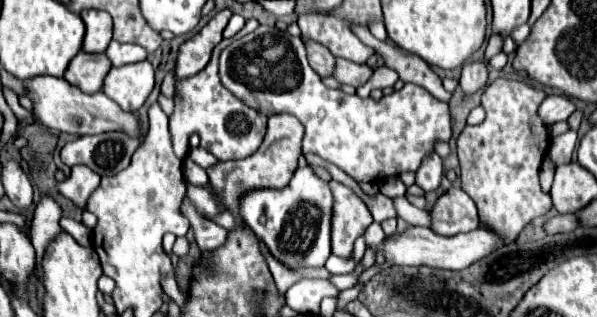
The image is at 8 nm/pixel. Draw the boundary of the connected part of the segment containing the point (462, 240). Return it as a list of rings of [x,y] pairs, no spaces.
[[[410,227],[410,229],[402,231],[402,233],[386,237],[380,245],[370,247],[370,249],[376,255],[382,253],[384,259],[388,263],[396,265],[396,267],[408,267],[408,265],[420,267],[420,265],[426,265],[426,267],[436,267],[436,269],[458,271],[458,269],[470,267],[474,261],[478,261],[480,257],[486,257],[490,251],[498,249],[498,247],[502,247],[500,239],[496,239],[496,235],[492,235],[492,231],[484,231],[482,227],[476,229],[476,231],[470,231],[470,233],[458,233],[458,235],[452,235],[452,237],[438,235],[428,227]]]

